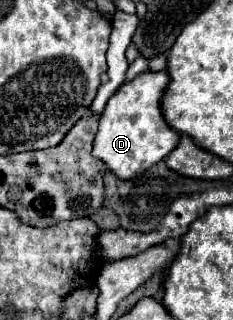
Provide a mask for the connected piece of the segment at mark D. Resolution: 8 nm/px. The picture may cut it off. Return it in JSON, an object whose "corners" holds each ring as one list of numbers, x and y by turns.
{"corners":[[144,72,136,76,132,82,122,84,112,98,108,100,100,120,98,134,94,140,92,154,100,158,106,168,116,174,120,180,136,178,162,158,166,158,172,148,178,144,180,134,174,132,160,110,160,96,168,84,166,72]]}

